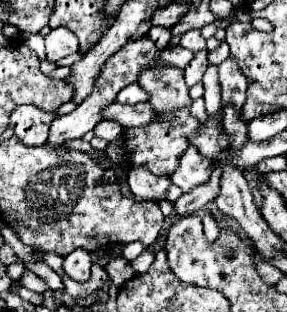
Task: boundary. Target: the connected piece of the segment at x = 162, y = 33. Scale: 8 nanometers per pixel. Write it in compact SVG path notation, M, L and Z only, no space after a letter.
M153 26L147 36L149 36L155 44L159 44L159 46L167 46L169 40L171 40L171 28L167 28L167 26Z

